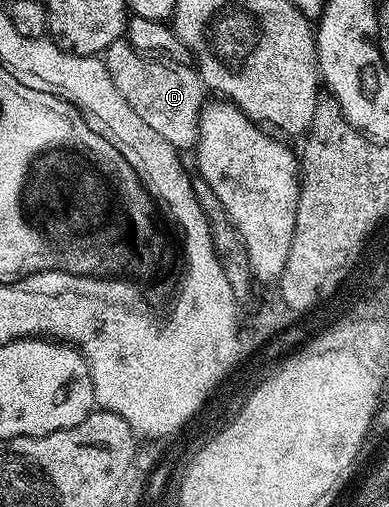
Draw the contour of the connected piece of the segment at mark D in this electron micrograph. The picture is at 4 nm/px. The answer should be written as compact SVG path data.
M126 39L110 43L110 47L102 54L102 60L114 87L118 87L118 95L122 95L122 99L126 99L130 107L134 107L138 119L142 119L146 127L158 131L158 135L162 135L162 139L166 139L166 143L170 143L177 151L191 150L195 146L200 108L205 103L206 90L203 81L200 80L200 74L191 64L171 59L164 62L159 56L141 53Z

